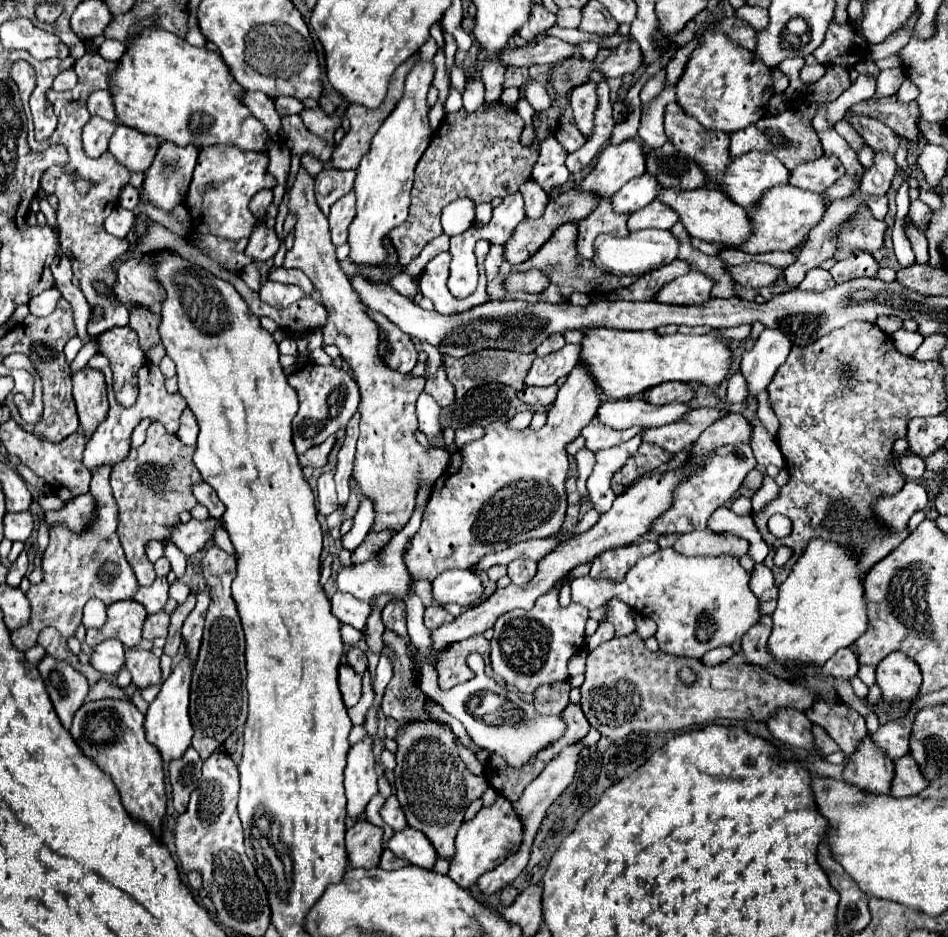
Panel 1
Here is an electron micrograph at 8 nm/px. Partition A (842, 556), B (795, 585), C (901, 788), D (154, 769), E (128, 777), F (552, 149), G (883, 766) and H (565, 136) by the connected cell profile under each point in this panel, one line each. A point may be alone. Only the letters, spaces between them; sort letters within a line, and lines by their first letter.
A B
C
D E
F
G
H

